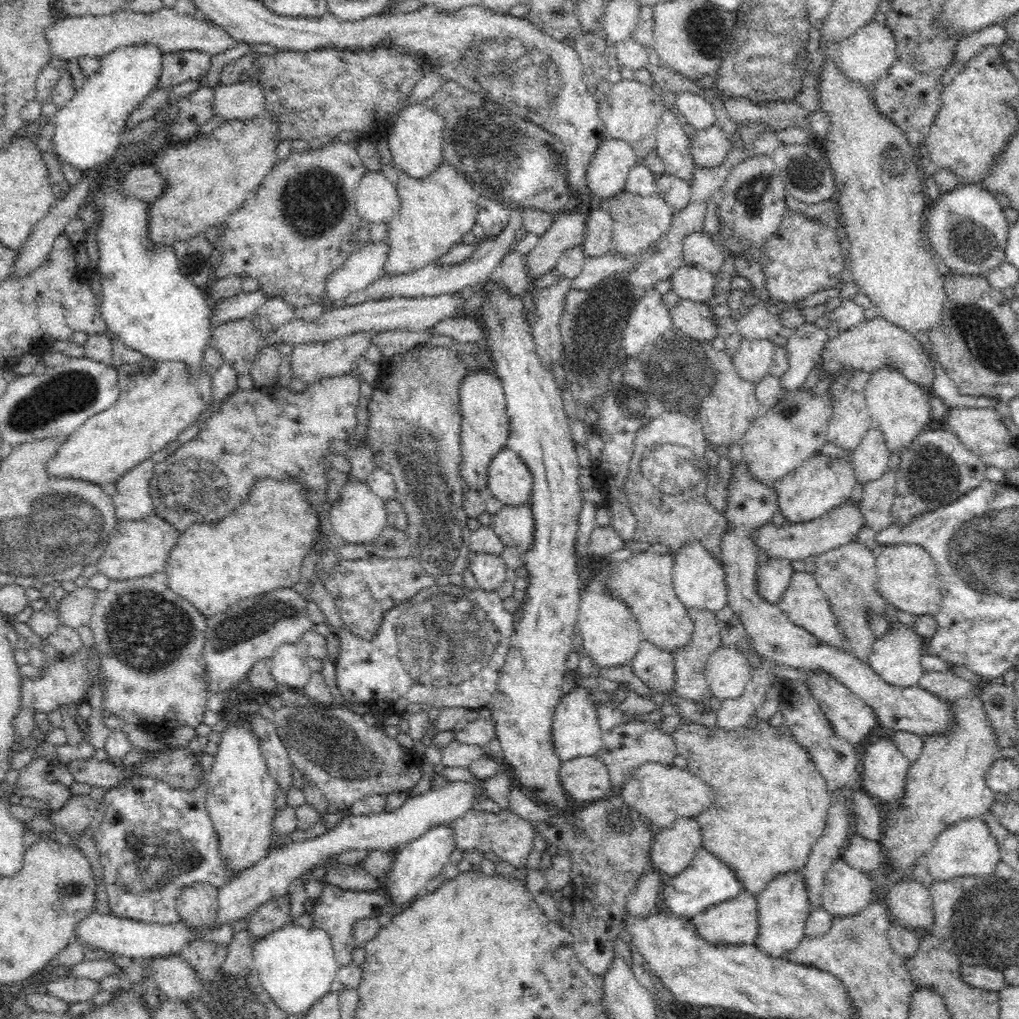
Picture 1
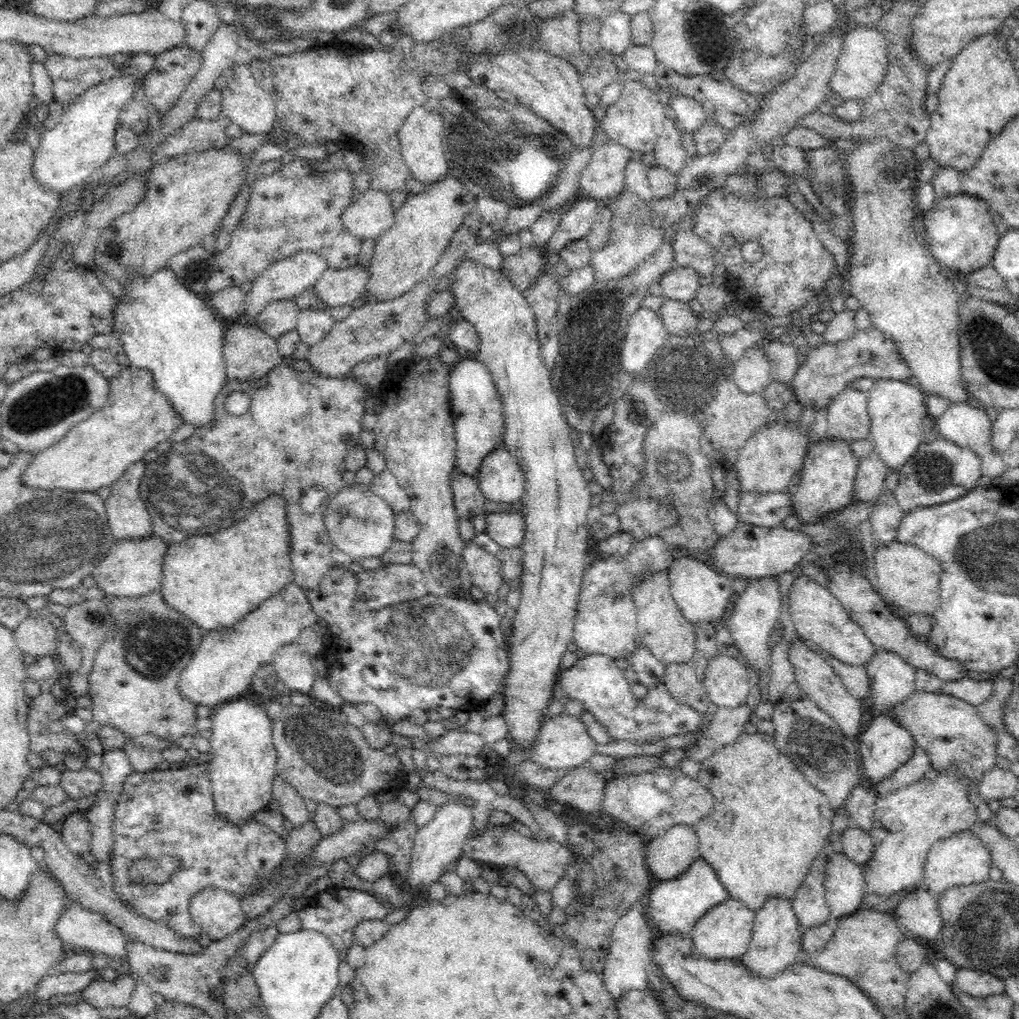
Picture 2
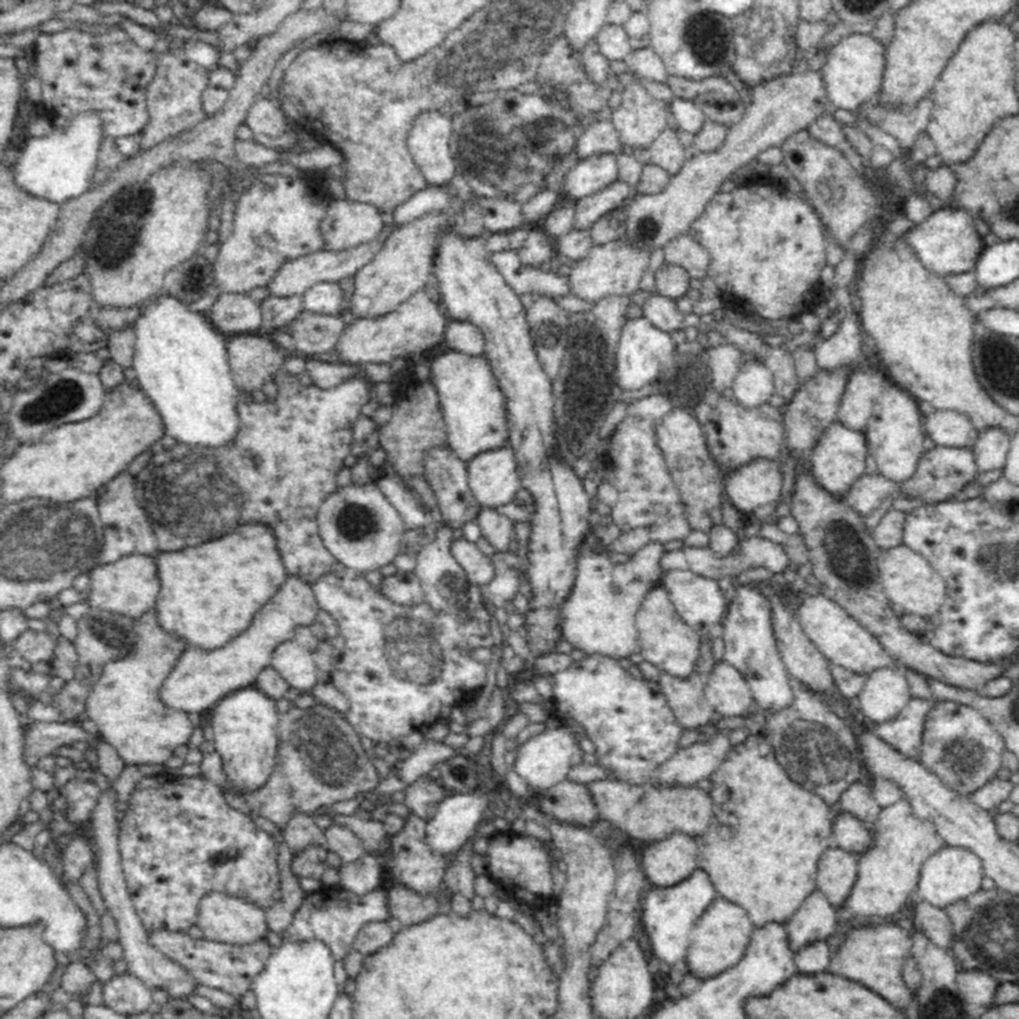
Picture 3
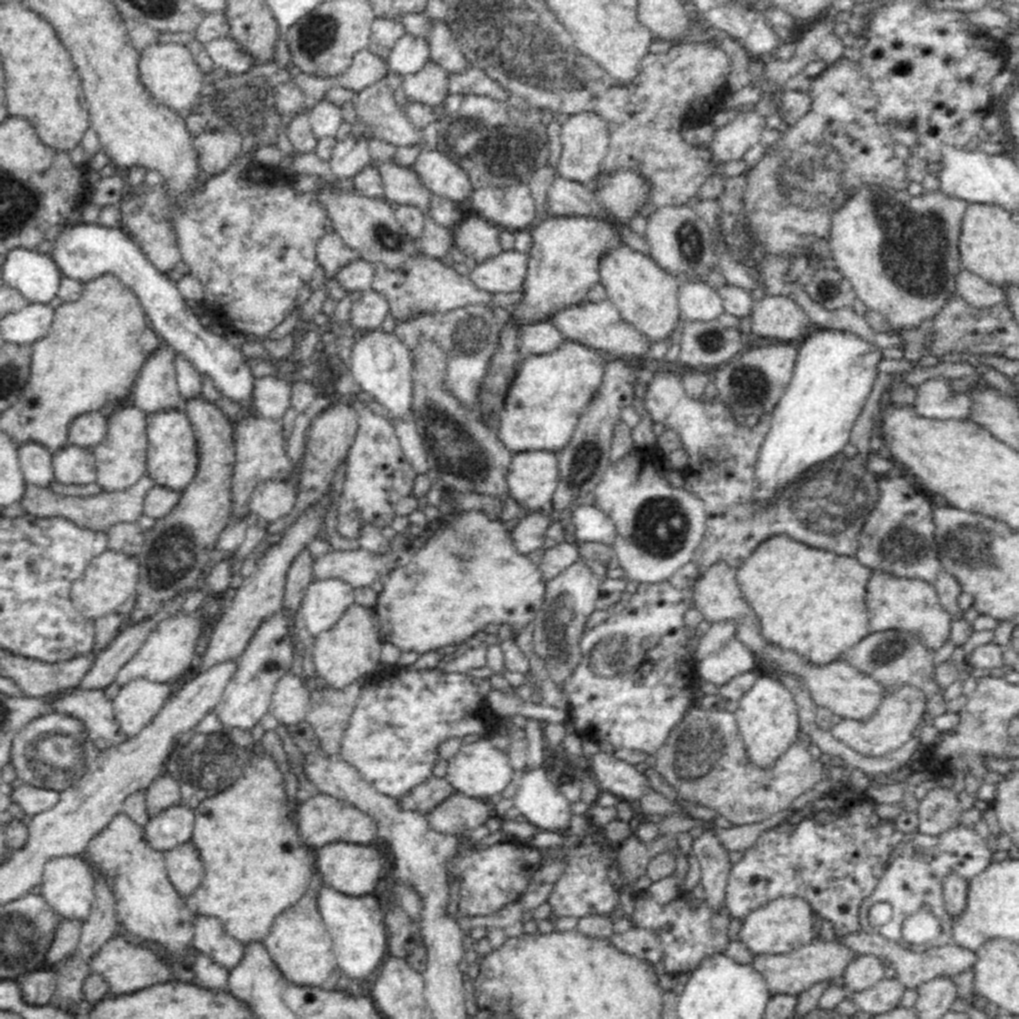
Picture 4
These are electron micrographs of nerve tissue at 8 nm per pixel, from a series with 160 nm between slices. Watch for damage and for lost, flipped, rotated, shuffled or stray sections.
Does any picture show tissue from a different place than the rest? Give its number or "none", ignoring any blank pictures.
none

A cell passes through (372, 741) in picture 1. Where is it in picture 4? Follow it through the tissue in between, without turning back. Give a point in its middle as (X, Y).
(703, 758)

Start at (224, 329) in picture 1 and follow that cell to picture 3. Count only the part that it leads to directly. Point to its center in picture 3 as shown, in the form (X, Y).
(253, 360)

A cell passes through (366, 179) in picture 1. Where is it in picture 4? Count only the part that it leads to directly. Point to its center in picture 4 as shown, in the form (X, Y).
(680, 242)

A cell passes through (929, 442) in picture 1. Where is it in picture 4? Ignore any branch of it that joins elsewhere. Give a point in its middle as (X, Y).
(74, 465)

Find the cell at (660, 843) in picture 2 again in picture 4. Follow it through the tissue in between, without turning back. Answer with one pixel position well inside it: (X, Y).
(352, 870)

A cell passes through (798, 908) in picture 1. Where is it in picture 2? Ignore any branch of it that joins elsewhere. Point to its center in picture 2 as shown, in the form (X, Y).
(776, 943)

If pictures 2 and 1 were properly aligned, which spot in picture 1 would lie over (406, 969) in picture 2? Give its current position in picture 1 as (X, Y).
(406, 969)

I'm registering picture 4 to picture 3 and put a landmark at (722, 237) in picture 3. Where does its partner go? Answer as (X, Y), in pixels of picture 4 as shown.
(296, 237)

